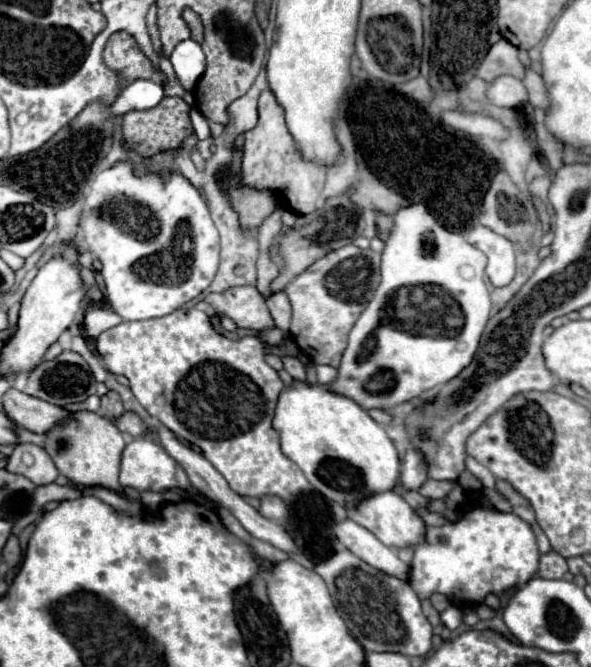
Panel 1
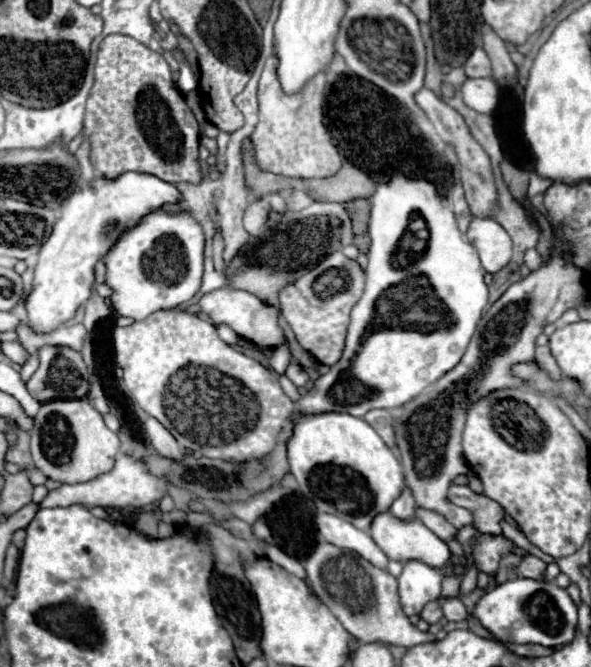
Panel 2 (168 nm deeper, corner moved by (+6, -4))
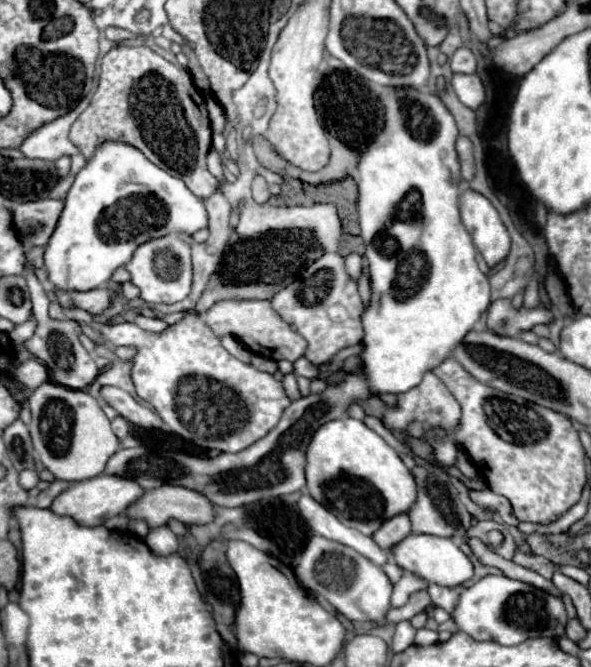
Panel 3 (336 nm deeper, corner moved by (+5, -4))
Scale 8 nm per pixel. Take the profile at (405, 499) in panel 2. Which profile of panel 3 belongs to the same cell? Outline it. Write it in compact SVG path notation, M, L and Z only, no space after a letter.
M399 513L391 519L387 519L379 531L373 535L373 539L377 541L379 547L383 549L391 549L391 545L395 545L395 541L401 541L403 537L407 537L407 533L411 533L411 521L407 513Z

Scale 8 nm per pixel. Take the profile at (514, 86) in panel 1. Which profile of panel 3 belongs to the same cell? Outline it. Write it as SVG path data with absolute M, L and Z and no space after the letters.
M453 75L451 85L459 97L459 101L471 109L479 109L485 103L485 85L479 75Z

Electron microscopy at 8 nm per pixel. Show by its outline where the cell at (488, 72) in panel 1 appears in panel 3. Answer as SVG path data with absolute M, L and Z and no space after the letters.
M461 47L453 57L451 57L451 69L453 73L465 73L465 75L473 75L477 71L477 59L471 53L471 49Z

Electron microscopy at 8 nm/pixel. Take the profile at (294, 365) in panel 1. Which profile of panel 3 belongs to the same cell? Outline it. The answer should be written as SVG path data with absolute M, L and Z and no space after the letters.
M301 357L301 359L295 361L295 371L293 373L301 375L301 377L307 377L307 379L313 379L313 377L317 377L319 369L313 363L309 363L305 357Z

